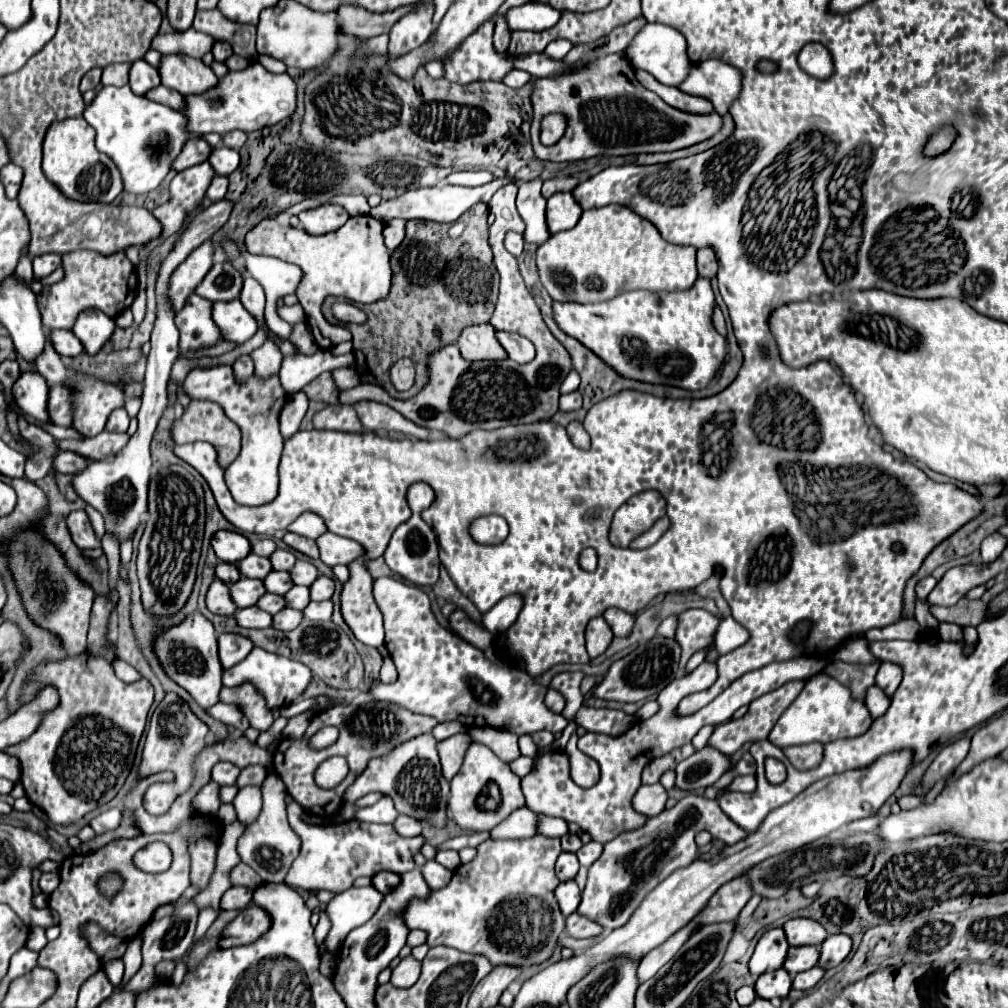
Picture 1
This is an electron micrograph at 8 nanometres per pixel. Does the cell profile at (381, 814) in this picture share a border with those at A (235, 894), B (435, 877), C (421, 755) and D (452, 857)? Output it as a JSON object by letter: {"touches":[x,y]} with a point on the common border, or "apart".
{"A":"apart","B":"apart","C":{"touches":[393,802]},"D":"apart"}

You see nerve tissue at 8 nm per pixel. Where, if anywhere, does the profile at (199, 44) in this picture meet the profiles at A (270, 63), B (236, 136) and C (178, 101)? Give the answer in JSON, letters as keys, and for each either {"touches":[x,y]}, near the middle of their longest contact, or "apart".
{"A":"apart","B":"apart","C":"apart"}

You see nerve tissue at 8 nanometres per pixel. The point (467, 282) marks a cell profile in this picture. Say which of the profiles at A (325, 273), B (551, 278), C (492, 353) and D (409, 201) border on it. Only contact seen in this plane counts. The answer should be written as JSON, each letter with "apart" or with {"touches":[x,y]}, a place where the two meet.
{"A":{"touches":[391,283]},"B":"apart","C":{"touches":[467,327]},"D":{"touches":[431,220]}}

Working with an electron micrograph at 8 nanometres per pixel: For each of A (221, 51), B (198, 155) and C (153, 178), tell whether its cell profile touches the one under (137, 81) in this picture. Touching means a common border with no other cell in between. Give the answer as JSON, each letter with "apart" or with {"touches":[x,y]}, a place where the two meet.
{"A":"apart","B":"apart","C":{"touches":[134,92]}}

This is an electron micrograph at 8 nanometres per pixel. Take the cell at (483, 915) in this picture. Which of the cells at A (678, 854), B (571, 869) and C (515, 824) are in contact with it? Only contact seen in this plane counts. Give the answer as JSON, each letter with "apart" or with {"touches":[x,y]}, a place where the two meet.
{"A":{"touches":[565,925]},"B":{"touches":[554,868]},"C":{"touches":[512,838]}}

